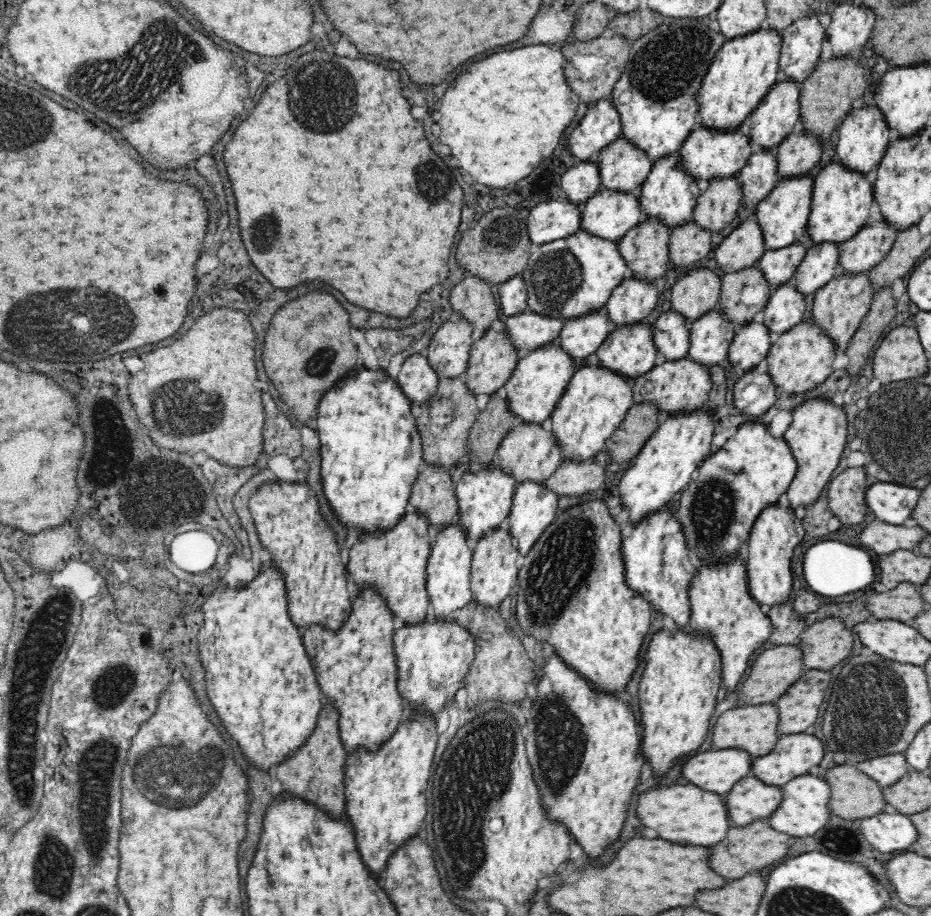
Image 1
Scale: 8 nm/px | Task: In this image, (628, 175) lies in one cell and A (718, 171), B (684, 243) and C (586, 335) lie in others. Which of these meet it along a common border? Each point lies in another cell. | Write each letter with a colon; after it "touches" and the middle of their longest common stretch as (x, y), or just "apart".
A: apart
B: apart
C: apart

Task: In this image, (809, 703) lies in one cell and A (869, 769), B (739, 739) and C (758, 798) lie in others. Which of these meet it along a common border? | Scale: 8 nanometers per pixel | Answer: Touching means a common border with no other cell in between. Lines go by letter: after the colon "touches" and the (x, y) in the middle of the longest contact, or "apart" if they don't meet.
A: apart
B: touches (778, 718)
C: apart

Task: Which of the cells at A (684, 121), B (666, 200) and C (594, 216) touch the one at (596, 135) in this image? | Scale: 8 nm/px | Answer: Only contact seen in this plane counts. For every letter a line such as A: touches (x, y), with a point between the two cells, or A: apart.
A: touches (617, 114)
B: apart
C: apart

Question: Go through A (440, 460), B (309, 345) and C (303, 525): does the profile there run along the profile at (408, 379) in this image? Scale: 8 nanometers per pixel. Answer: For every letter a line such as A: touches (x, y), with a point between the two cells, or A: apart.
A: touches (437, 388)
B: apart
C: apart

